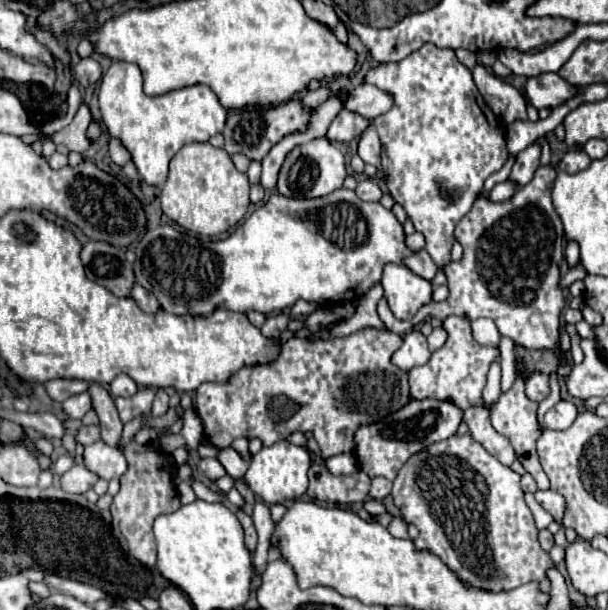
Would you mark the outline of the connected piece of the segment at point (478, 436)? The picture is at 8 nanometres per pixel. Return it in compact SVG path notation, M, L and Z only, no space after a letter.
M467 408L463 412L463 422L469 426L473 440L479 442L501 464L511 466L515 462L515 452L511 448L511 442L491 426L487 408Z

